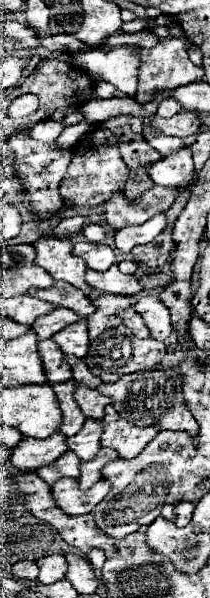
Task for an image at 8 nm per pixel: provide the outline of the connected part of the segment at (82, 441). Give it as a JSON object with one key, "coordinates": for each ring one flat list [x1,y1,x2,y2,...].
{"coordinates":[[86,418,82,430,76,436,68,438,70,450,76,452,76,456,80,460,90,460,98,454,100,446,100,436,104,432,104,424,102,420,94,420,94,418]]}

